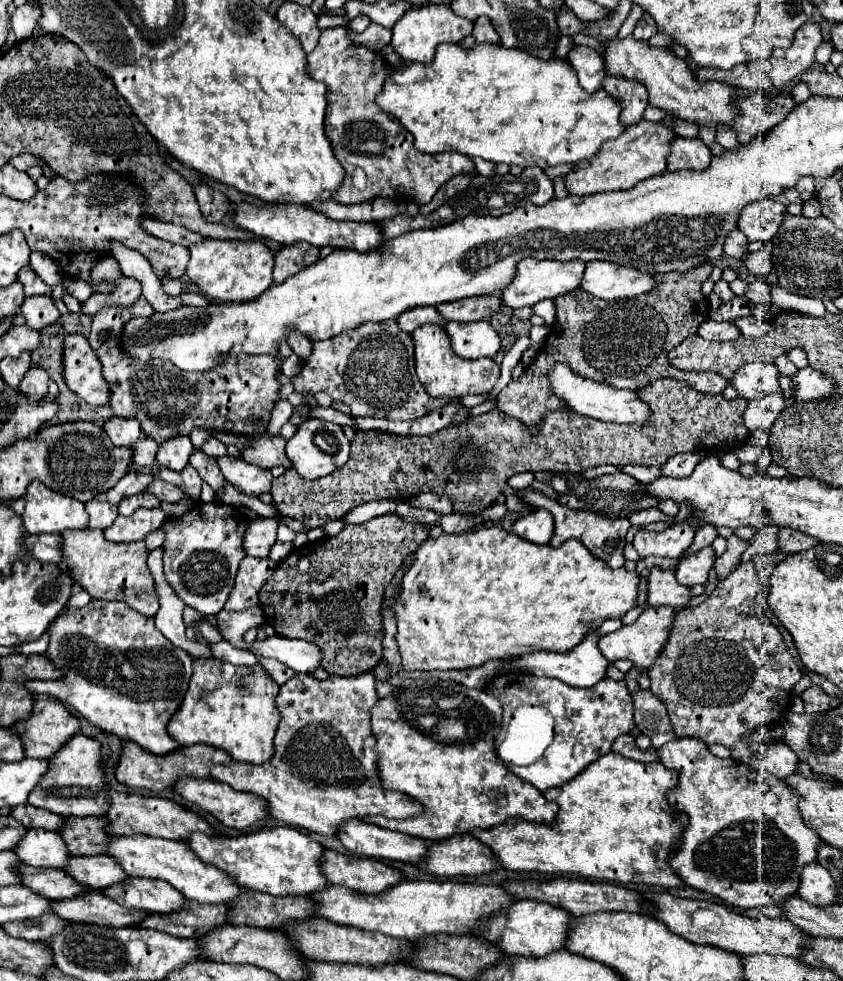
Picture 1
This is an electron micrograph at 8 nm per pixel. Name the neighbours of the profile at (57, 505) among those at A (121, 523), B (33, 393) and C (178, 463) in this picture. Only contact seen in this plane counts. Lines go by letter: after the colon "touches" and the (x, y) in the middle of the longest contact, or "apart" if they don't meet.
A: apart
B: apart
C: apart

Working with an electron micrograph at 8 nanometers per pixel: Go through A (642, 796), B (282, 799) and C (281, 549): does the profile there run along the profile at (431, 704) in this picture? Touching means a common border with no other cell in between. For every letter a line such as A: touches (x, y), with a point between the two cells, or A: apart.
A: touches (523, 819)
B: touches (381, 779)
C: apart

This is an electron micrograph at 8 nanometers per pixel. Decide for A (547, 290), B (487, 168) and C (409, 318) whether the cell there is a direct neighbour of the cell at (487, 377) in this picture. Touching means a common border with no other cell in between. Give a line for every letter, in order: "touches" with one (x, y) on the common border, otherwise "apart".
A: apart
B: apart
C: touches (427, 325)

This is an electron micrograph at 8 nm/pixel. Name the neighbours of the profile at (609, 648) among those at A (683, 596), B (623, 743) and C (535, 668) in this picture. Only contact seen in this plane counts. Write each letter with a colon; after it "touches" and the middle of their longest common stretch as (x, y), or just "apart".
A: touches (663, 605)
B: apart
C: touches (601, 651)

